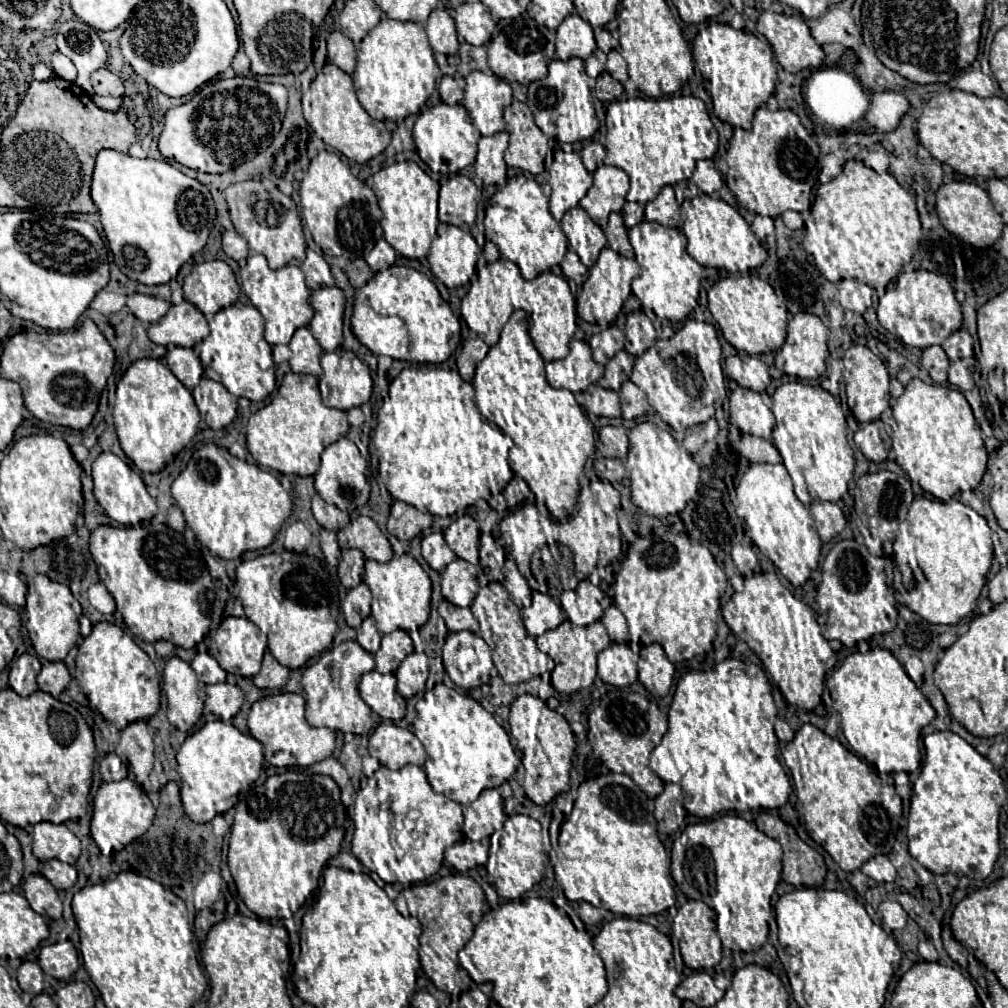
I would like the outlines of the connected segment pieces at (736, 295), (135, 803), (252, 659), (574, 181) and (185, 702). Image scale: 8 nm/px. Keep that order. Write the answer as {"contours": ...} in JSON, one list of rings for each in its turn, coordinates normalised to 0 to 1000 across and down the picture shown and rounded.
{"contours":[[[[738,274],[738,276],[718,276],[710,280],[702,288],[702,306],[712,319],[716,333],[730,345],[738,347],[744,353],[764,351],[776,345],[780,337],[780,323],[782,323],[782,308],[772,298],[768,286],[750,276],[750,274]]],[[[119,774],[119,776],[107,776],[101,778],[93,790],[93,806],[91,806],[91,831],[101,843],[101,847],[113,847],[119,845],[123,839],[127,839],[137,829],[145,827],[151,819],[155,802],[149,796],[149,792],[141,786],[141,782],[131,774]]],[[[224,613],[214,627],[216,659],[234,671],[252,671],[264,647],[264,629],[246,613]]],[[[554,142],[544,148],[540,163],[546,173],[544,183],[548,185],[546,210],[550,218],[556,220],[558,214],[581,194],[587,185],[587,173],[579,167],[574,152],[560,151]]],[[[171,651],[167,657],[165,657],[165,663],[163,663],[163,669],[161,669],[160,684],[162,688],[167,694],[167,714],[171,720],[175,720],[177,724],[183,724],[187,726],[194,716],[196,712],[200,710],[200,704],[202,699],[202,692],[198,688],[198,677],[194,673],[194,667],[188,663],[187,657],[179,655],[177,651]]]]}

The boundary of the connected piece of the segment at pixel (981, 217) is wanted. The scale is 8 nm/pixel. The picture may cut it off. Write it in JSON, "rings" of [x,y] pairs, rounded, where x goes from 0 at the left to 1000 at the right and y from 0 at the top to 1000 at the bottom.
{"rings":[[[958,179],[935,183],[931,187],[931,190],[929,190],[929,210],[931,210],[935,224],[942,232],[946,232],[948,236],[952,236],[958,242],[964,242],[968,246],[984,244],[992,236],[994,226],[996,226],[994,214],[988,210],[980,190],[976,187],[972,187],[970,183],[958,181]]]}

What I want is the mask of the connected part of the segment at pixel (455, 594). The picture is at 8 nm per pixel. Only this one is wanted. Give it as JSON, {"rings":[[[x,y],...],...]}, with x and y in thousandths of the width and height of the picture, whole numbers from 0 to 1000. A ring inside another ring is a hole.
{"rings":[[[452,554],[438,567],[438,591],[450,601],[466,601],[474,587],[472,562]]]}

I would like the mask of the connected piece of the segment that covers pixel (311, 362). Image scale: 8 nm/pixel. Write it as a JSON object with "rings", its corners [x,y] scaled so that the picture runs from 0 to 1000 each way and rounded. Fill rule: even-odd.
{"rings":[[[296,325],[292,329],[288,337],[288,347],[290,347],[290,355],[288,355],[290,369],[310,371],[313,375],[319,373],[319,363],[317,363],[319,345],[306,325]]]}

